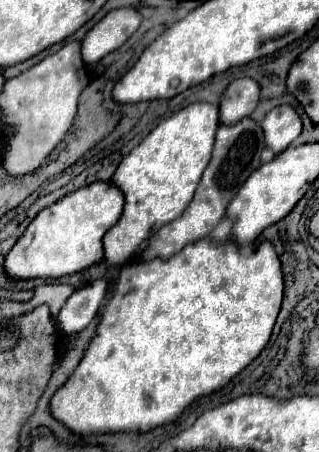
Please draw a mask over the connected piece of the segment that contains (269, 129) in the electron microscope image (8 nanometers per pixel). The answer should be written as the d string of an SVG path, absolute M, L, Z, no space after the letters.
M278 106L266 114L266 118L262 120L262 130L266 146L274 154L280 154L290 146L294 138L298 138L298 134L302 132L302 122L292 106Z

